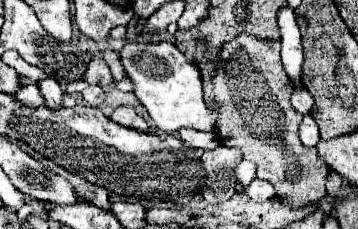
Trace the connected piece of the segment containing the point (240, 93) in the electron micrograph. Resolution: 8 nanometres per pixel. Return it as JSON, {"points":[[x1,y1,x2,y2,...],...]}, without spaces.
{"points":[[242,34,224,44,224,52,220,52,216,66,204,58,204,46,196,48,196,60,200,60,202,68,208,68,202,70,202,74,212,74,206,96,208,106,218,112,214,132,220,144,238,148,242,160,254,162,256,178,268,180,276,188,276,200,282,204,304,208,324,198,328,168,318,160,318,150,306,148,298,138,302,114,290,106,292,82,280,62,280,40,258,40]]}

